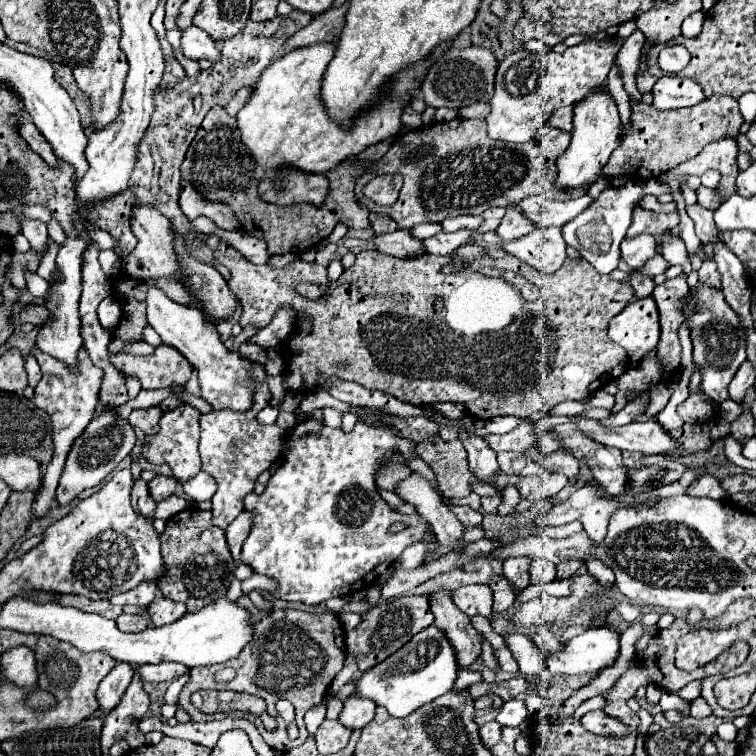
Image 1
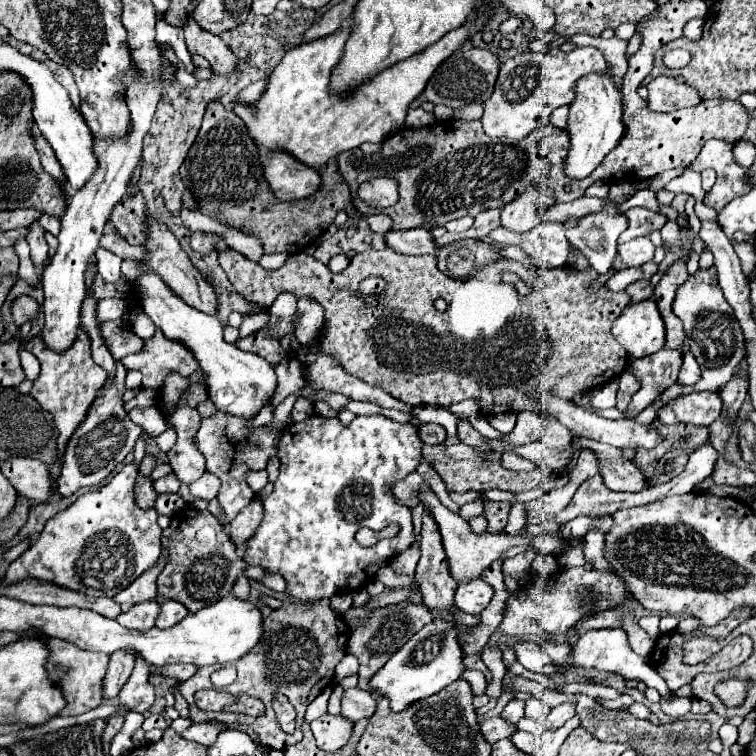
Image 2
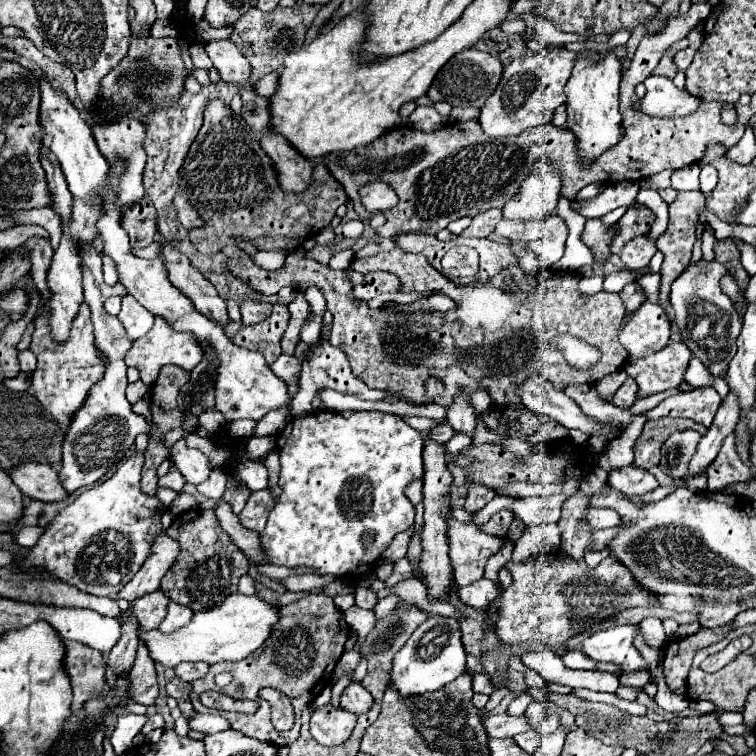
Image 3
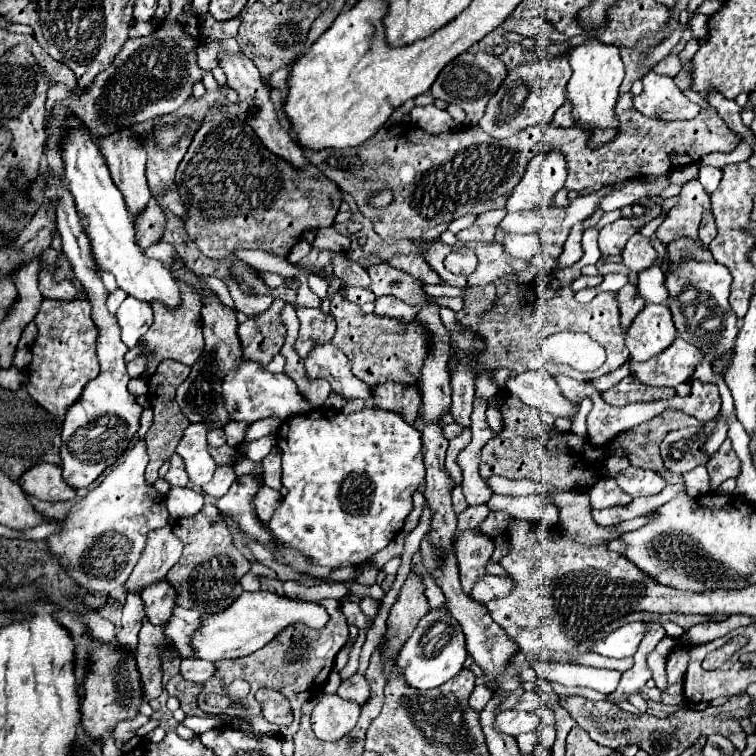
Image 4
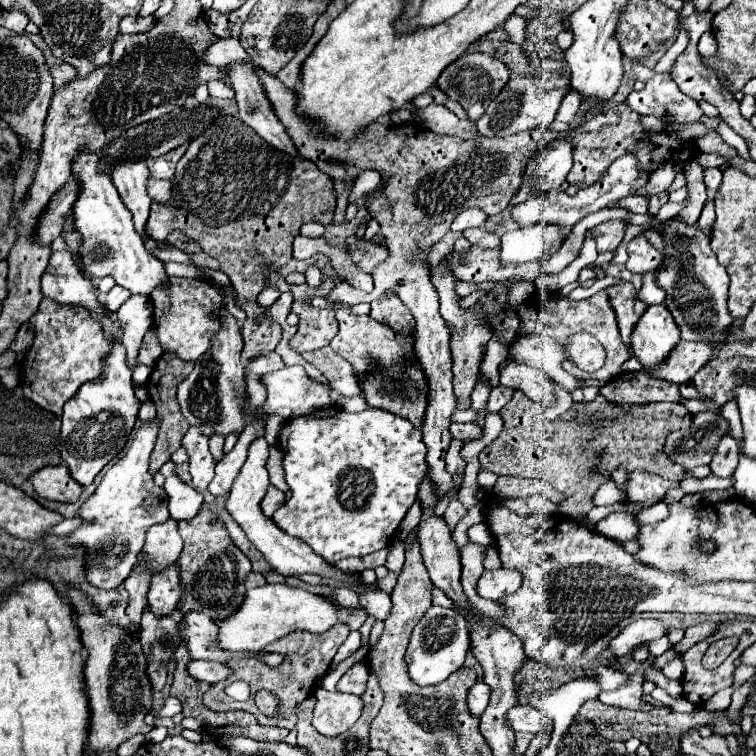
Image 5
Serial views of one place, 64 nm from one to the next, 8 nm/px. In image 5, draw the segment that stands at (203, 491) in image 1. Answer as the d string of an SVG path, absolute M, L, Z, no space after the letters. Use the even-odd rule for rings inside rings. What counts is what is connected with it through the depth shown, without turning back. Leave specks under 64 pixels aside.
M248 424L244 428L244 432L240 434L236 446L228 454L224 454L224 458L216 464L216 476L208 484L208 492L210 494L214 494L214 496L226 496L230 492L230 486L232 486L234 478L238 476L244 460L246 460L246 452L248 452L250 442L256 436L264 434L264 426L266 424Z

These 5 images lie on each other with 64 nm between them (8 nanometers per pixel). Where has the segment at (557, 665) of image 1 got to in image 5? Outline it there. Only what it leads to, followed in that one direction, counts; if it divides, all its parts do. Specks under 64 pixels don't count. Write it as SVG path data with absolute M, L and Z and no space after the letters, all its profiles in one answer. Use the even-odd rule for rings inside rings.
M636 620L632 624L628 624L626 628L622 628L622 632L616 638L612 638L606 648L614 656L624 656L624 654L636 650L642 642L668 634L668 628L660 626L660 624L662 624L660 620Z

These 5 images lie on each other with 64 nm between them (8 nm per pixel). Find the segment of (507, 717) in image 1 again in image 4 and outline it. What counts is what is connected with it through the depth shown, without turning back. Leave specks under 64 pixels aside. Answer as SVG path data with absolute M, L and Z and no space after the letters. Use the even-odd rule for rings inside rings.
M524 692L512 710L536 710L540 706L542 706L542 698L538 692Z

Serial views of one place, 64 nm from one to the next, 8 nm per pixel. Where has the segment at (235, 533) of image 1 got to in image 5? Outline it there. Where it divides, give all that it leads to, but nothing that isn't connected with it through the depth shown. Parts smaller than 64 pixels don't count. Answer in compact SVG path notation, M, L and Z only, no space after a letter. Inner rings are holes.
M268 486L268 492L266 492L266 496L262 498L262 502L260 502L260 508L264 510L264 516L272 518L272 514L284 504L284 500L286 500L284 492L280 492L280 490L274 488L274 486Z

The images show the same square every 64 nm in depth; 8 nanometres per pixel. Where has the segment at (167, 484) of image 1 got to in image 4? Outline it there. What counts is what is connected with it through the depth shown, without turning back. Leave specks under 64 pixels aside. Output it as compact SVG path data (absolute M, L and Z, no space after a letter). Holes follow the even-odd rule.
M172 456L170 458L170 470L168 474L164 476L164 480L170 484L170 486L186 486L188 484L188 476L184 472L184 466L182 466L182 458L180 456Z

